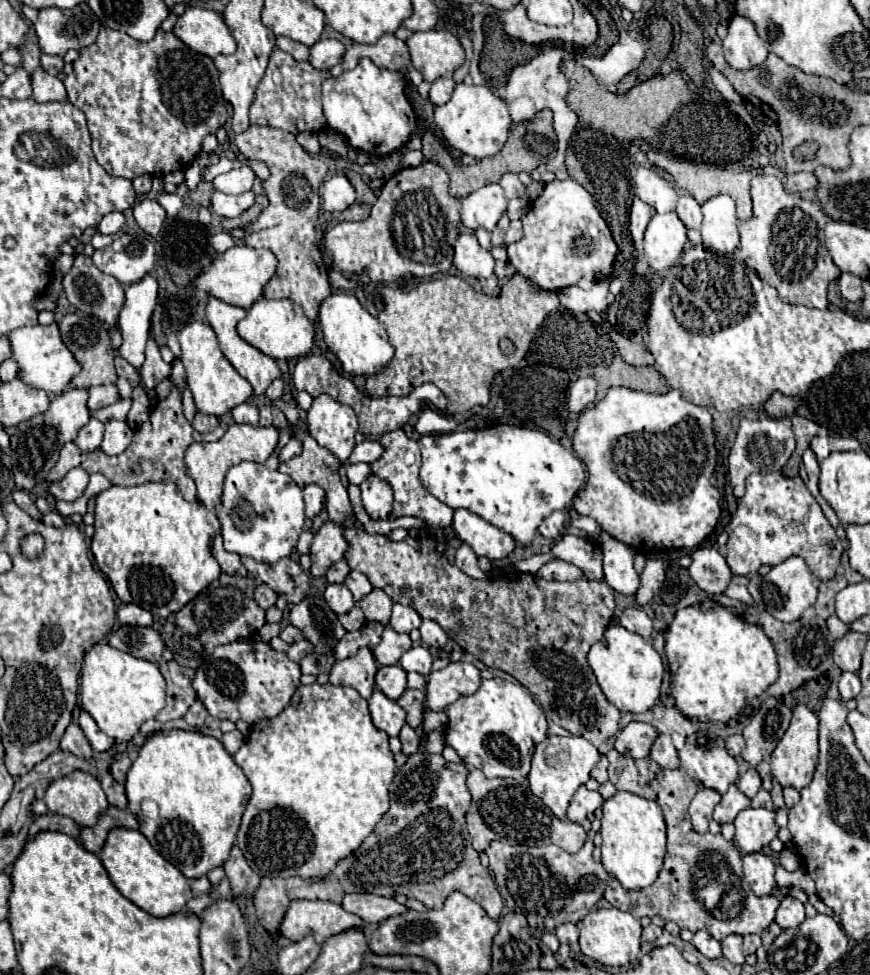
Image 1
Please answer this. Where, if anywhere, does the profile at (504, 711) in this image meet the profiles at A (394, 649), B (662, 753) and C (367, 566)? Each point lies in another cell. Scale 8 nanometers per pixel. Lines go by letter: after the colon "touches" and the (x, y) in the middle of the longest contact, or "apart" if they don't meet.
A: apart
B: apart
C: touches (535, 700)

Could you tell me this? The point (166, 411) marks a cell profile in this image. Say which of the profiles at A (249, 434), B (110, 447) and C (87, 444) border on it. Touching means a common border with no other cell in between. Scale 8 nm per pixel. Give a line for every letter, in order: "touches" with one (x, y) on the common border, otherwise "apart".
A: touches (184, 458)
B: touches (119, 453)
C: touches (83, 451)

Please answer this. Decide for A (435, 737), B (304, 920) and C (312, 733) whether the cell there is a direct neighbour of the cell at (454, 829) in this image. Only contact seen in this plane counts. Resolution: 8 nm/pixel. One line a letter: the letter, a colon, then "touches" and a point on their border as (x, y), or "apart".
A: touches (433, 753)
B: touches (306, 899)
C: touches (347, 855)

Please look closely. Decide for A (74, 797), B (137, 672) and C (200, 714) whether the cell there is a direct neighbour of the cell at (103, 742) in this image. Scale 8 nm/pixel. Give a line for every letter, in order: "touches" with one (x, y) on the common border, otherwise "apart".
A: apart
B: touches (98, 726)
C: apart

